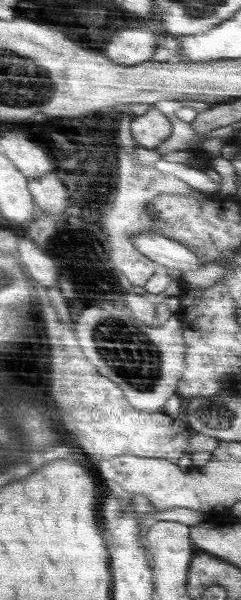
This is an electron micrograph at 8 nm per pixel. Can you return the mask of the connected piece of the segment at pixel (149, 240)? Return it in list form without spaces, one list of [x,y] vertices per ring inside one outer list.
[[[156,231],[134,234],[131,242],[146,257],[158,265],[178,269],[180,272],[196,271],[201,267],[199,257],[180,242],[170,240]]]

